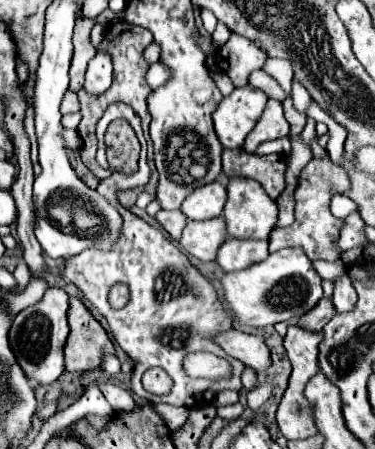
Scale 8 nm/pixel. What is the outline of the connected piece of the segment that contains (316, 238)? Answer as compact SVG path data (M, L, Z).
M328 155L322 157L322 159L312 159L302 169L302 175L298 179L294 223L288 225L288 227L274 229L274 233L268 239L270 241L270 253L280 251L282 247L300 245L312 261L318 261L318 259L336 261L336 259L340 259L344 251L340 251L336 247L336 241L340 237L340 229L342 229L344 221L330 213L330 199L332 199L334 193L338 193L339 190L346 190L348 187L350 187L350 181L344 169L334 165Z

